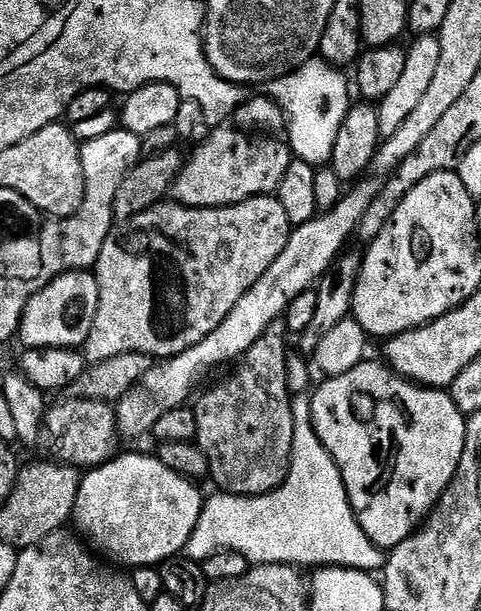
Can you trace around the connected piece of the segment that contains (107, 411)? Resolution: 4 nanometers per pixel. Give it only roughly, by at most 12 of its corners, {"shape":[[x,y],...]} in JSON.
{"shape":[[66,399],[46,411],[59,462],[89,471],[114,460],[115,406]]}

